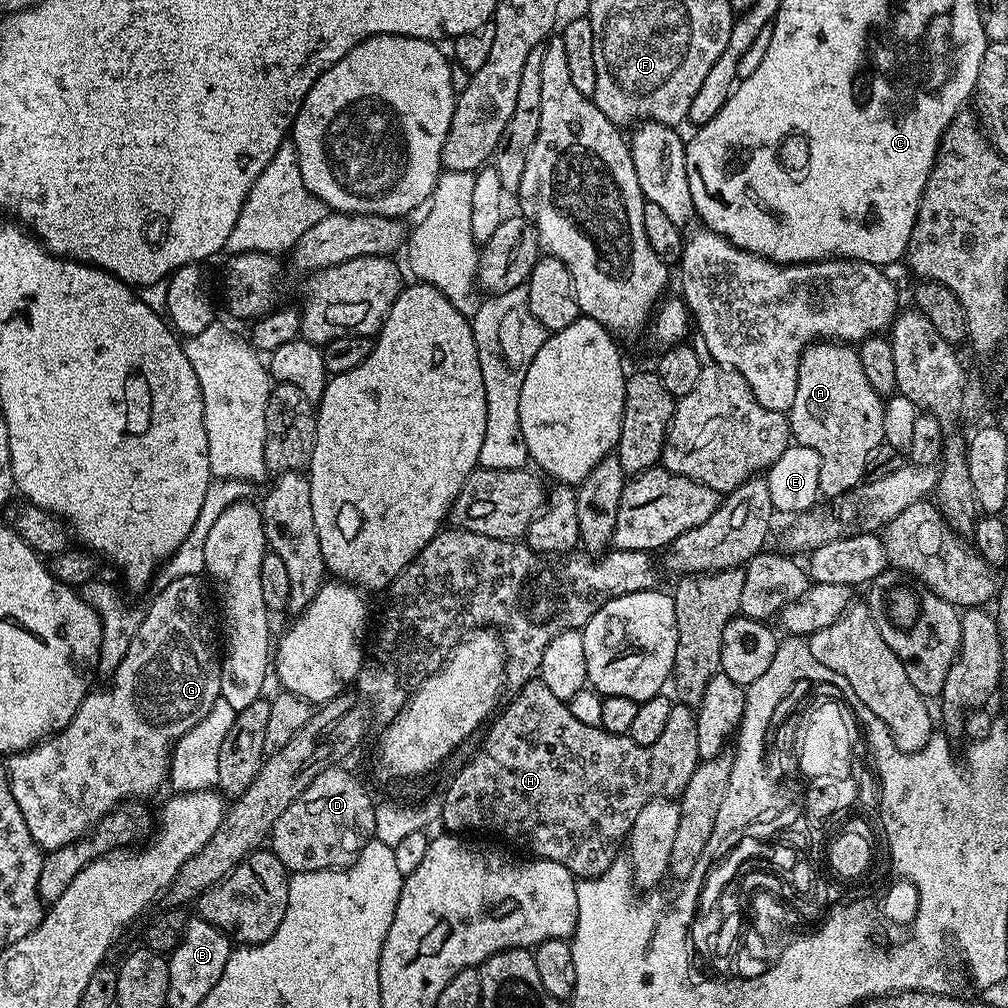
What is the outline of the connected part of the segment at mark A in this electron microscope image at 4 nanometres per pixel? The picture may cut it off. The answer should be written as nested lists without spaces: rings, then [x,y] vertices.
[[[813,342],[805,347],[798,366],[798,390],[794,390],[794,402],[786,415],[791,439],[802,446],[810,446],[810,450],[818,454],[818,486],[821,497],[847,496],[860,487],[865,479],[864,471],[867,470],[876,447],[884,444],[883,413],[884,400],[876,393],[874,386],[870,386],[870,381],[862,370],[860,353],[851,343]]]

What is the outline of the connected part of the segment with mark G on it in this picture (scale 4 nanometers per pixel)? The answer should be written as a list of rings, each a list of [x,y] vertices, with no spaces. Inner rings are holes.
[[[187,576],[186,578],[178,578],[174,582],[170,582],[167,586],[159,589],[152,600],[152,605],[148,608],[148,613],[143,613],[142,619],[137,623],[136,633],[130,642],[130,650],[126,650],[126,658],[122,658],[122,662],[118,662],[115,672],[111,673],[108,688],[97,687],[95,690],[89,691],[85,696],[82,706],[78,706],[78,710],[74,714],[74,718],[70,718],[68,725],[56,732],[47,740],[40,741],[34,748],[27,748],[25,752],[14,752],[7,757],[6,767],[8,769],[8,781],[10,788],[14,794],[14,802],[18,802],[18,810],[22,810],[22,818],[26,818],[26,827],[30,829],[30,836],[34,838],[34,842],[38,842],[38,846],[42,850],[55,850],[65,848],[67,844],[74,844],[77,840],[85,835],[87,830],[95,829],[96,825],[104,819],[105,816],[116,811],[125,802],[132,802],[135,796],[152,796],[156,790],[152,786],[145,784],[146,780],[141,770],[140,763],[128,760],[127,756],[112,752],[112,740],[116,740],[120,736],[120,732],[143,732],[144,735],[156,736],[156,744],[158,752],[164,758],[169,757],[179,739],[182,738],[188,730],[194,728],[201,722],[206,714],[210,713],[211,707],[214,706],[216,699],[220,698],[220,661],[222,659],[222,640],[218,635],[218,620],[212,617],[212,608],[208,605],[208,596],[204,593],[205,581],[200,576]]]

